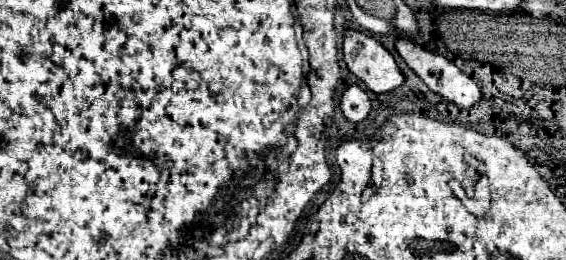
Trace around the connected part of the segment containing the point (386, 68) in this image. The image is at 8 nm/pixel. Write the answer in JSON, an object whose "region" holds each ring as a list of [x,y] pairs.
{"region":[[[346,30],[342,54],[348,70],[376,94],[390,92],[404,82],[404,74],[394,56],[376,38],[364,32]]]}

